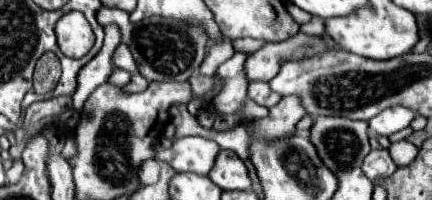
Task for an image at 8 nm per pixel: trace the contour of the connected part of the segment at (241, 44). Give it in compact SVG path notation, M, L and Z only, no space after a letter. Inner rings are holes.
M246 37L244 41L240 41L240 39L234 41L236 49L238 49L238 51L244 51L244 53L252 53L252 51L260 49L264 43L266 43L264 39L250 39L250 37Z

